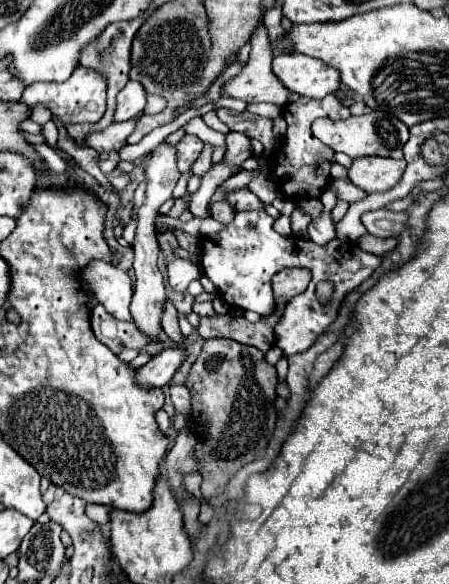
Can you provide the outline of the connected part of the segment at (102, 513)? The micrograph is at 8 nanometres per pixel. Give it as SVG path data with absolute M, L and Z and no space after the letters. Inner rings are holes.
M87 505L87 515L93 519L93 521L97 521L99 525L105 525L105 523L109 523L109 507L105 507L105 505Z

